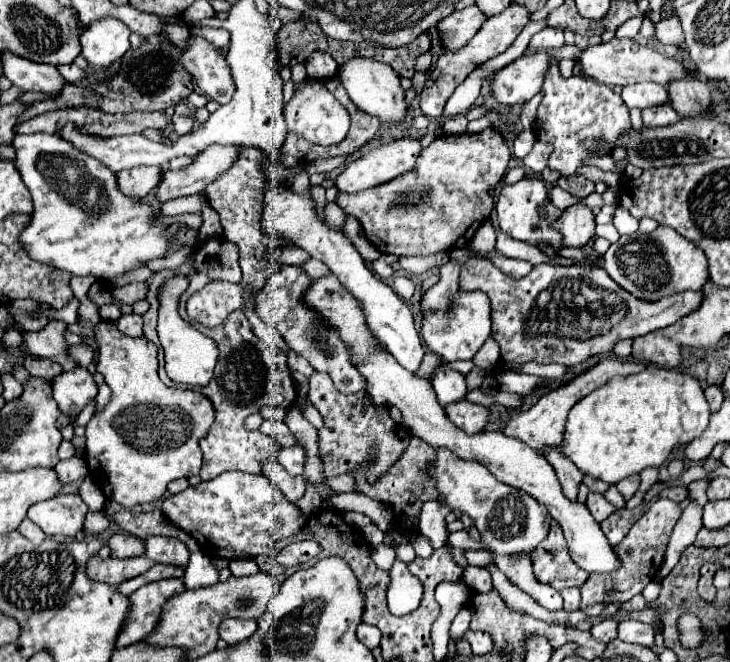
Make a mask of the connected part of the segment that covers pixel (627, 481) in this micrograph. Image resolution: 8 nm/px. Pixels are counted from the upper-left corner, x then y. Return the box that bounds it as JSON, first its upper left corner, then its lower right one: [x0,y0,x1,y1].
[616,476,640,500]

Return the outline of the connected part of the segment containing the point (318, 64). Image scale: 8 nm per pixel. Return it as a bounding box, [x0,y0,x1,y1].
[306,52,336,78]

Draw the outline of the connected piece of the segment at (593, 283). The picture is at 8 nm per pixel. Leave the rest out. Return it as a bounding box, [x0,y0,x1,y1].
[450,248,702,370]

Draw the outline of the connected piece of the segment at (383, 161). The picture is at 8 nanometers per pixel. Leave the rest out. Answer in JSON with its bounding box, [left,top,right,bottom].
[336,138,422,192]

